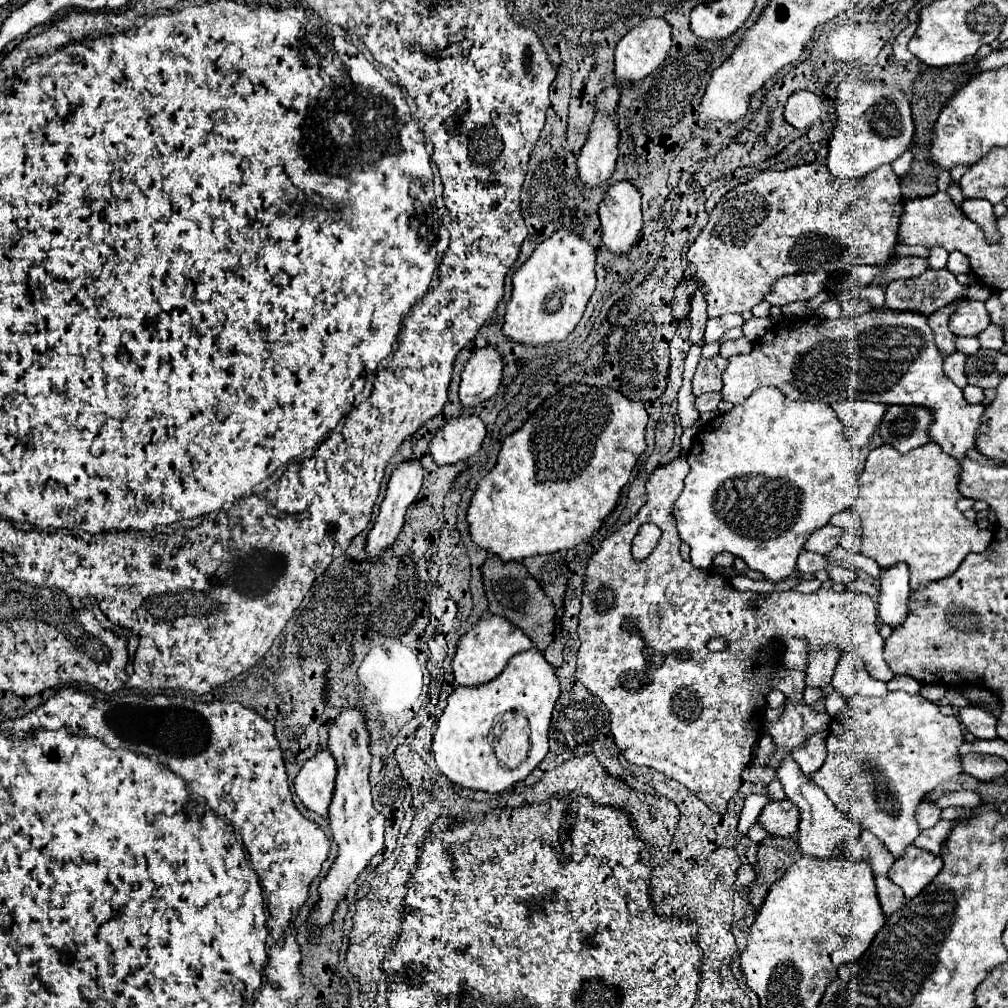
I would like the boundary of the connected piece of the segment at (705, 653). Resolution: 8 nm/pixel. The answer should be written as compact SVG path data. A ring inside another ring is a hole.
M684 456L658 466L646 482L648 502L626 526L606 538L600 550L588 560L582 610L578 616L580 650L576 676L610 710L612 736L628 762L654 768L668 778L678 780L712 812L724 814L730 798L744 782L740 774L754 758L754 744L764 734L766 692L772 690L770 676L774 676L780 668L786 668L782 664L782 650L788 640L806 640L808 654L820 648L838 650L842 654L854 652L864 660L870 676L882 682L892 680L894 674L882 656L884 640L878 634L878 610L870 596L852 588L844 592L820 588L812 594L800 594L794 590L770 594L750 590L740 592L728 578L716 574L714 570L700 570L682 560L672 506L680 490L684 490L682 484L688 470L690 466ZM646 522L660 526L662 538L656 550L646 560L638 562L632 558L630 546L632 538ZM712 638L724 638L726 648L722 652L708 650L706 644Z

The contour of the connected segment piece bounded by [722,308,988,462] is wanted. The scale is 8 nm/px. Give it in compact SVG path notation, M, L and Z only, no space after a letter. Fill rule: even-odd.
M882 308L862 316L836 320L820 320L818 316L784 318L772 324L764 338L754 344L750 354L730 358L730 364L722 374L722 398L732 404L742 404L754 390L762 386L776 386L792 400L824 400L828 404L842 400L872 400L882 404L926 406L934 412L934 422L930 426L932 440L940 444L956 462L962 462L968 458L968 450L976 450L976 434L988 432L988 426L982 422L984 406L966 404L962 390L944 374L942 368L944 360L924 314Z

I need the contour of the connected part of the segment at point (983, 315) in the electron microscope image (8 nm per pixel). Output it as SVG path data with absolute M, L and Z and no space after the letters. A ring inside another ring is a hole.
M964 300L950 316L950 330L956 336L976 336L984 332L988 324L990 324L990 314L984 302Z

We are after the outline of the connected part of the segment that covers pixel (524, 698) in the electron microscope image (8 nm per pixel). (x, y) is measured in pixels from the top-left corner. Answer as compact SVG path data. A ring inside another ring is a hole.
M530 648L530 650L524 650L520 654L516 654L508 666L502 670L500 676L496 676L492 682L488 684L482 684L482 686L472 686L472 688L464 688L464 686L458 686L450 696L448 696L448 706L444 708L440 720L438 720L438 728L434 732L434 760L440 768L440 772L450 778L452 782L464 786L464 788L472 788L472 790L482 790L482 792L502 792L506 788L510 788L512 784L516 784L518 780L524 780L542 760L544 756L548 754L548 728L550 728L550 718L552 718L552 710L554 710L554 704L560 696L560 684L558 684L558 678L556 678L556 670L546 662L544 654L536 648ZM512 710L518 710L522 712L526 718L528 718L528 724L530 724L530 752L528 756L532 754L532 758L526 758L520 768L506 768L498 762L498 758L494 756L494 726L496 722L504 716L504 712L512 712Z

